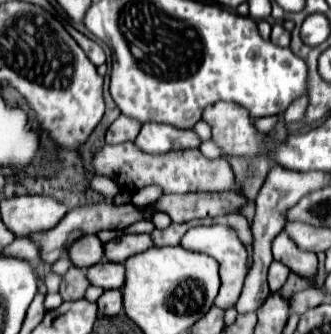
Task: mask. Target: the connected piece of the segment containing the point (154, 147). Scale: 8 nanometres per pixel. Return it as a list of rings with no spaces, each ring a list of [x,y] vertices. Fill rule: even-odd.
[[[145,123],[135,139],[135,145],[145,153],[165,153],[171,149],[199,147],[201,141],[191,129],[177,129],[165,123]]]

